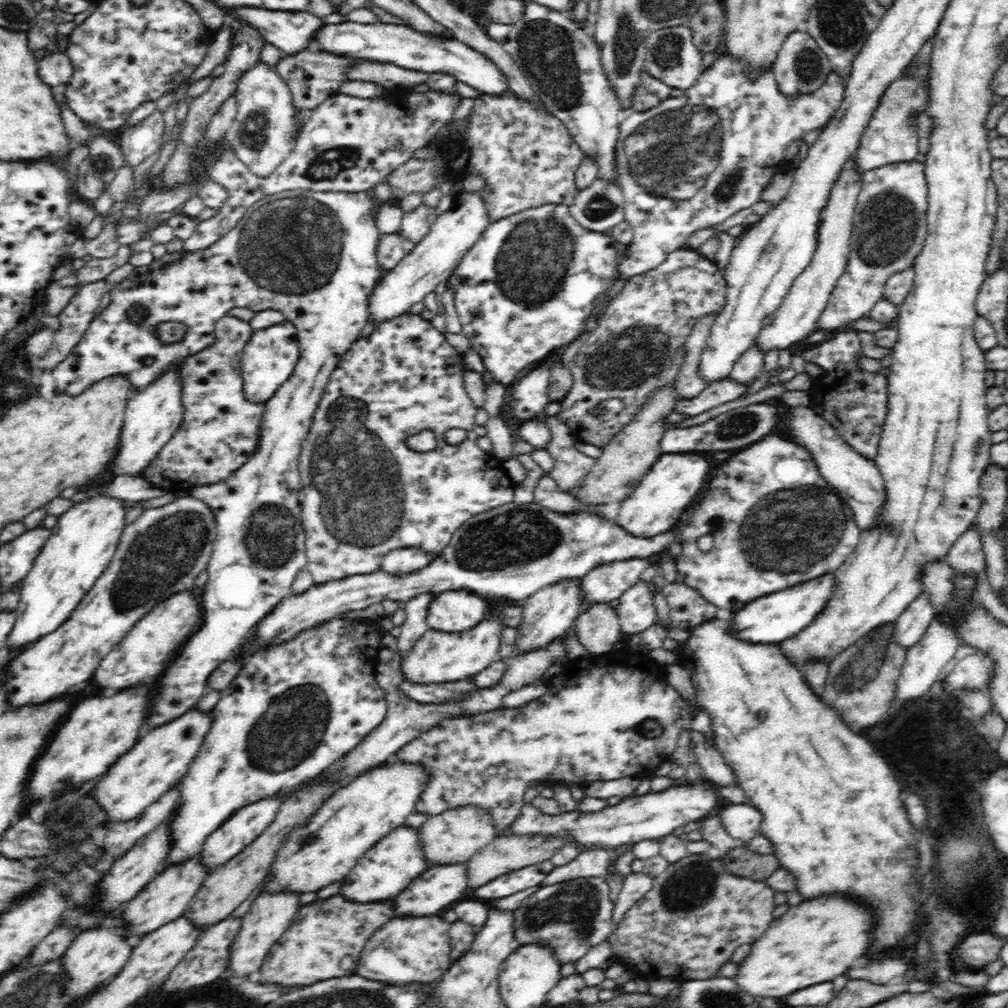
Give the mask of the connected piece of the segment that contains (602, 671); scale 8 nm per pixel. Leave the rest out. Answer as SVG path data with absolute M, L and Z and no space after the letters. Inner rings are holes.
M630 646L613 648L611 651L595 657L578 657L567 660L563 673L560 673L559 676L553 676L547 681L547 685L546 694L540 698L536 698L536 700L532 700L532 702L528 702L528 704L514 708L502 707L492 712L476 713L470 716L458 716L456 718L442 720L440 724L430 728L428 732L423 732L418 738L411 740L406 746L400 748L393 757L396 762L401 762L401 764L424 765L426 767L426 773L428 773L428 786L424 788L420 800L416 802L415 811L432 816L439 815L441 812L459 806L476 805L484 808L484 811L488 811L488 814L492 815L496 831L503 834L508 832L511 824L519 815L524 802L522 794L530 786L530 782L534 782L534 780L556 780L556 782L562 780L562 782L568 782L568 784L576 783L584 789L589 782L616 780L617 778L624 777L647 779L654 774L654 771L661 764L670 762L670 756L674 752L676 744L680 744L680 740L678 740L680 732L684 732L684 729L694 729L696 732L704 733L704 736L707 736L708 739L714 738L708 712L701 708L695 715L690 715L688 712L688 703L680 697L680 692L677 692L676 688L668 683L668 672L665 670L665 666L653 662L652 659L647 658L646 654L642 655L633 652ZM648 719L656 720L661 724L662 733L660 736L647 738L642 735L642 724Z

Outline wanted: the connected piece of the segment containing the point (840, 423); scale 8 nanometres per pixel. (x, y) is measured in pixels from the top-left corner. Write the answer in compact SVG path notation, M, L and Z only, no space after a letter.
M840 329L833 338L813 345L801 356L806 362L812 362L823 370L820 377L812 378L811 389L808 390L811 409L837 428L842 438L856 452L869 459L876 458L882 426L888 412L888 379L879 372L868 372L858 367L858 360L863 356L858 332Z

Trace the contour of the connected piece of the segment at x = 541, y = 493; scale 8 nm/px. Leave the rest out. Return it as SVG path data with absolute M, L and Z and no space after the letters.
M544 476L534 490L534 499L547 510L562 514L599 514L596 505L582 505L571 494L563 492L552 477Z

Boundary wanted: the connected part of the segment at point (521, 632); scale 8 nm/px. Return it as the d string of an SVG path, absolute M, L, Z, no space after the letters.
M566 579L541 588L525 599L521 603L523 607L522 621L516 628L516 631L518 631L518 638L516 638L518 652L516 654L545 647L553 640L562 638L566 632L572 629L576 618L581 614L580 608L584 605L582 599L580 599L582 591L581 579Z

